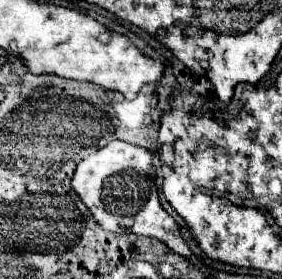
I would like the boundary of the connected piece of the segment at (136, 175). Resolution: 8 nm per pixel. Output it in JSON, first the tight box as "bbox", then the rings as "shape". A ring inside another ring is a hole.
{"bbox":[71,141,193,263],"shape":[[[111,141],[103,149],[91,153],[89,157],[77,163],[71,187],[87,205],[93,219],[105,231],[135,233],[135,235],[157,239],[165,243],[169,249],[173,249],[177,255],[193,263],[193,253],[183,241],[175,219],[159,203],[151,159],[153,153],[143,147],[125,141]]]}

